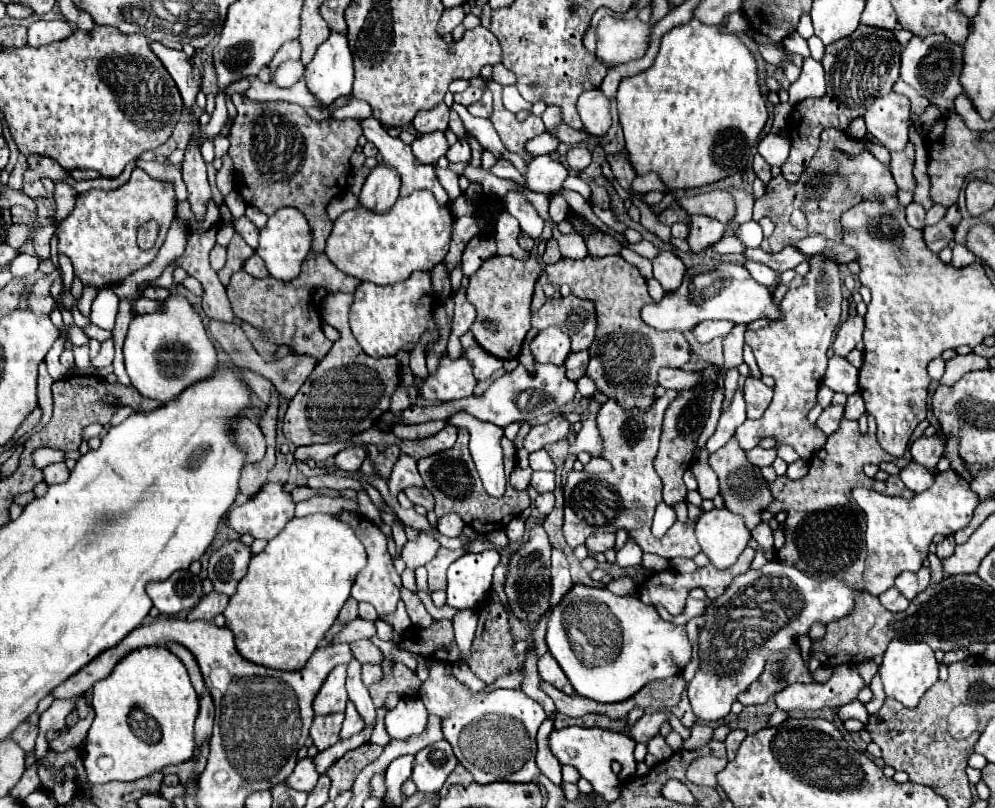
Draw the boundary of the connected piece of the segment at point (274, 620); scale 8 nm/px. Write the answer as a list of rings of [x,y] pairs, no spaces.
[[[310,514],[304,518],[292,518],[278,536],[274,536],[266,548],[256,554],[246,576],[240,580],[236,594],[230,598],[224,618],[226,628],[234,634],[236,650],[250,662],[276,668],[276,670],[300,670],[318,648],[326,630],[334,624],[340,608],[350,596],[352,582],[360,568],[366,564],[366,550],[356,538],[350,526],[344,526],[330,514]]]

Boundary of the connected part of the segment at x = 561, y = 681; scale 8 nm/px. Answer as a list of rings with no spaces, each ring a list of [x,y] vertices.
[[[544,654],[544,658],[538,660],[538,674],[540,674],[540,678],[542,678],[544,682],[556,686],[556,688],[562,690],[564,694],[568,694],[568,696],[570,696],[570,694],[576,694],[576,692],[572,690],[572,684],[568,682],[566,674],[560,670],[560,666],[556,666],[556,660],[554,660],[550,654]]]

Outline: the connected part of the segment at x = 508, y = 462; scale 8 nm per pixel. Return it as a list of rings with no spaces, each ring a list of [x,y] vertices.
[[[502,438],[502,448],[504,448],[504,468],[506,468],[506,474],[510,476],[516,464],[516,450],[508,438]]]

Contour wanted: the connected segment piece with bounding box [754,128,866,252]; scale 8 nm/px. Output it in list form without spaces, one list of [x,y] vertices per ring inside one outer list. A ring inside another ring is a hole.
[[[828,128],[822,132],[820,138],[820,148],[810,160],[808,168],[802,172],[802,176],[794,182],[788,184],[782,176],[772,178],[766,186],[766,194],[756,200],[754,204],[754,216],[768,216],[774,222],[774,232],[768,238],[772,252],[780,252],[788,242],[802,240],[806,236],[826,236],[830,242],[840,244],[842,242],[842,226],[840,226],[840,216],[854,204],[862,200],[862,194],[852,194],[848,192],[848,184],[838,176],[836,162],[834,162],[834,152],[844,152],[846,156],[858,156],[866,150],[864,140],[854,140],[846,132]]]

